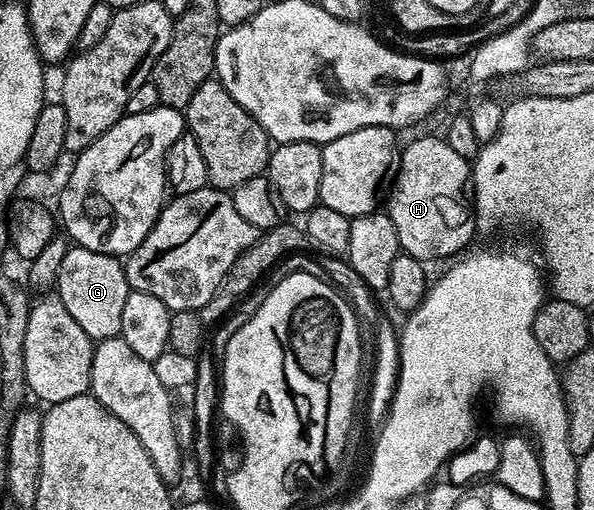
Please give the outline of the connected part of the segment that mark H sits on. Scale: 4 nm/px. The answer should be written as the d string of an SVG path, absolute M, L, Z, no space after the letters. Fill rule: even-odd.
M420 135L410 146L400 150L392 181L393 190L389 193L387 212L391 223L395 223L395 235L399 235L401 252L419 259L422 263L441 261L444 257L456 258L466 248L464 245L473 237L475 213L471 208L470 194L467 192L471 185L470 162L450 147L444 136Z

